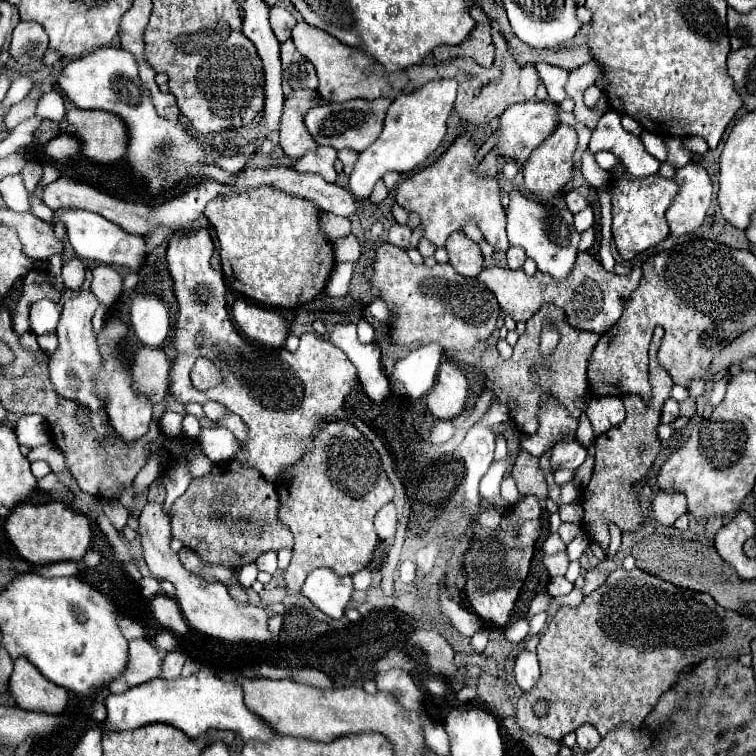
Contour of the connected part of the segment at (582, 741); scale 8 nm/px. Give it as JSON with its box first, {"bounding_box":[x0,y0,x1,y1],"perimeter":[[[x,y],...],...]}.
{"bounding_box":[574,725,602,751],"perimeter":[[[582,725],[582,727],[578,727],[574,733],[576,733],[576,737],[578,737],[578,747],[580,747],[582,751],[594,749],[594,747],[600,743],[600,739],[602,739],[594,725]]]}

